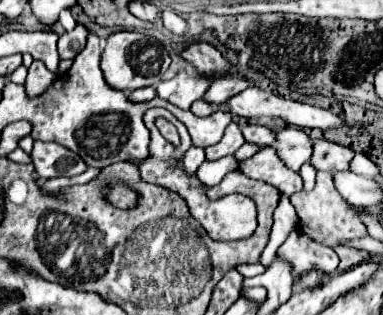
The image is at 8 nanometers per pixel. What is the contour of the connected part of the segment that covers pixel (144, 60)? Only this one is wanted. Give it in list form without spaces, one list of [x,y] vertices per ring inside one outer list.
[[[119,31],[109,35],[105,51],[101,55],[101,71],[105,81],[119,91],[135,91],[141,87],[155,87],[161,81],[161,75],[167,71],[171,59],[169,53],[159,45],[157,39],[131,33],[131,31]]]

